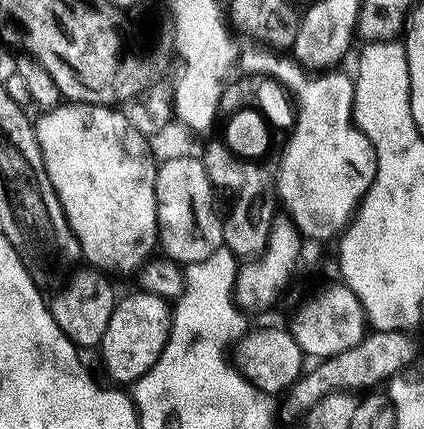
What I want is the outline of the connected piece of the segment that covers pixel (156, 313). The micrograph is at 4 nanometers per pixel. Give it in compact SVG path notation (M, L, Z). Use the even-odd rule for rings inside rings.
M140 289L134 295L118 298L115 309L111 313L111 321L107 325L107 333L103 333L103 341L99 348L105 369L117 385L132 385L139 377L151 369L159 361L159 353L169 340L169 330L173 327L173 313L169 299L147 293Z

